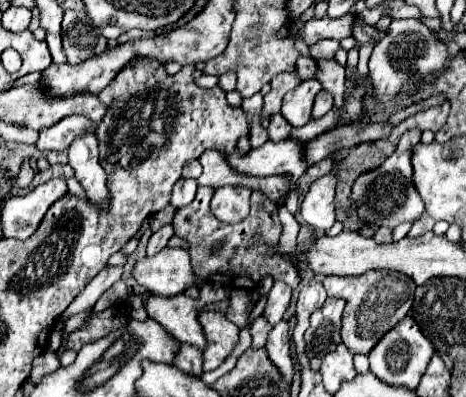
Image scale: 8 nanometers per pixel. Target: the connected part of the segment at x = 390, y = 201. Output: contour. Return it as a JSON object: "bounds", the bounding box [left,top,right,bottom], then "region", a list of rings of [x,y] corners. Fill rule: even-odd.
{"bounds":[353,128,425,228],"region":[[[413,128],[407,130],[401,140],[397,150],[393,152],[393,156],[387,158],[387,162],[383,162],[383,166],[361,174],[353,186],[353,202],[357,202],[357,212],[361,218],[365,218],[369,224],[375,226],[387,226],[387,228],[395,228],[401,222],[415,222],[415,218],[419,218],[419,214],[425,210],[423,200],[419,198],[415,186],[413,186],[413,168],[411,168],[411,150],[413,146],[421,140],[421,130]]]}

